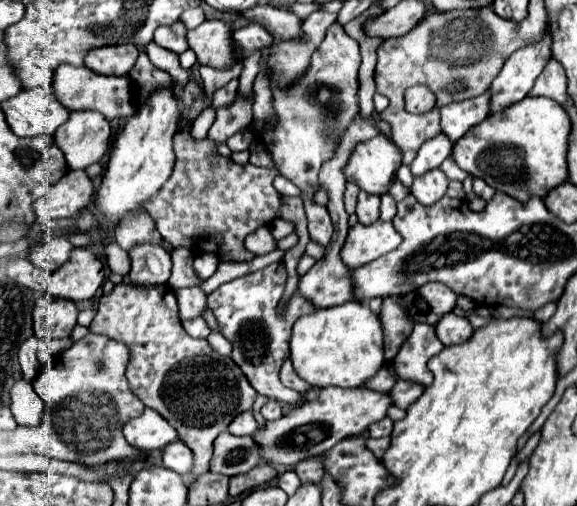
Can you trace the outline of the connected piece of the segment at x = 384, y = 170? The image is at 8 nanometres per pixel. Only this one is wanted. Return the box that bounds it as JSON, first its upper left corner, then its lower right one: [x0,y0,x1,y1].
[347,134,401,194]

